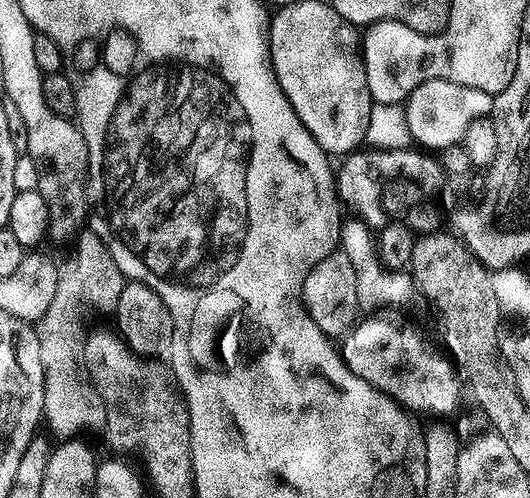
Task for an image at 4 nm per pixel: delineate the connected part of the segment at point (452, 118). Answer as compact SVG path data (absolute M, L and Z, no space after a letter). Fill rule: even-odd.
M448 80L421 82L421 86L417 86L417 90L413 90L413 94L405 101L411 137L418 145L425 144L426 146L421 146L429 150L433 150L431 148L447 148L450 144L458 145L471 120L476 120L481 116L490 116L492 103L492 93L477 90L473 86L461 86L457 82L449 82Z

